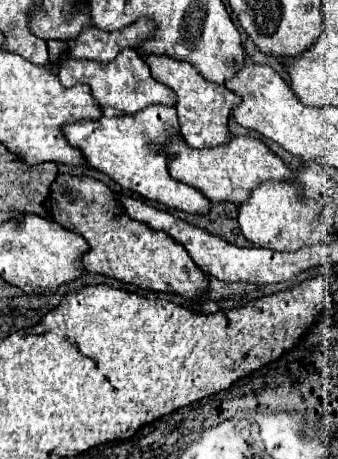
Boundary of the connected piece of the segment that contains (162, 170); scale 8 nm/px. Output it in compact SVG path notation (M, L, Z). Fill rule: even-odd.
M147 106L137 114L113 116L113 118L101 116L99 120L69 122L69 124L63 124L61 130L67 142L83 154L89 166L105 172L123 188L133 190L147 200L155 200L189 214L209 212L211 202L193 186L173 180L167 172L167 158L163 156L163 152L151 150L147 146L149 142L163 142L167 136L179 132L177 112L173 106Z

